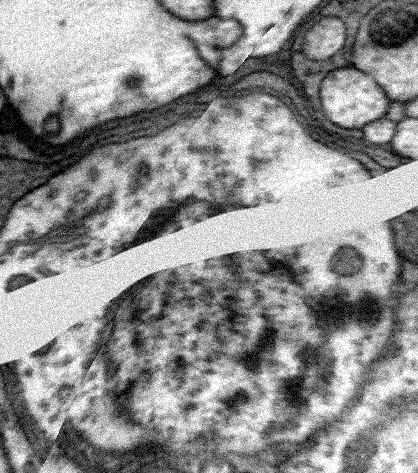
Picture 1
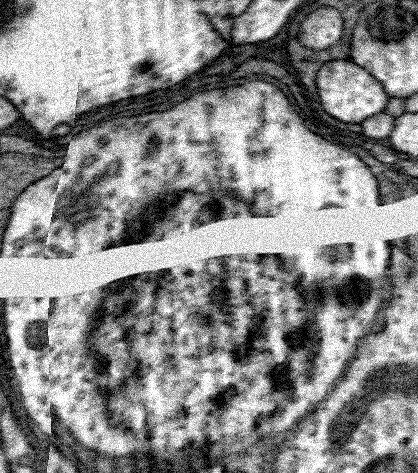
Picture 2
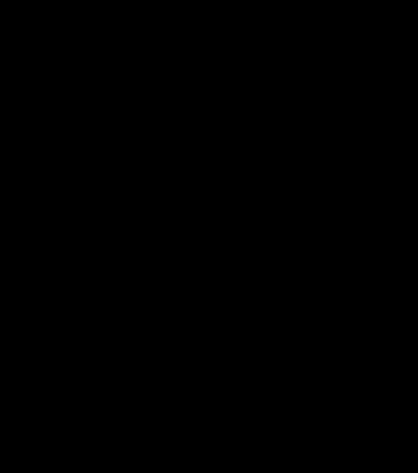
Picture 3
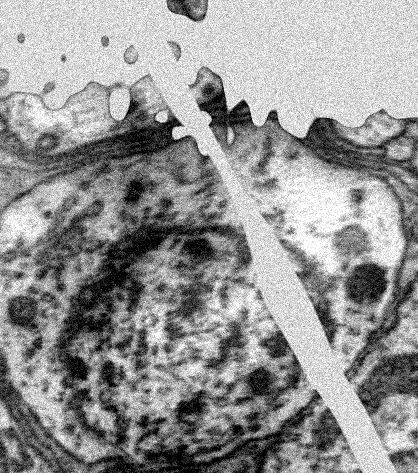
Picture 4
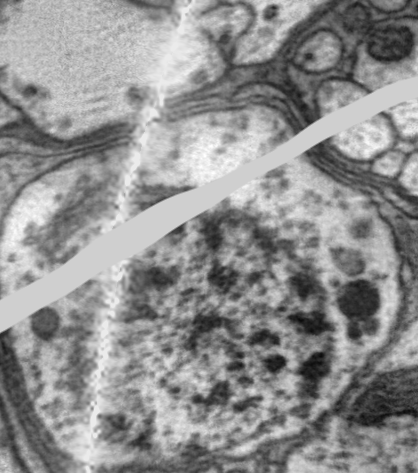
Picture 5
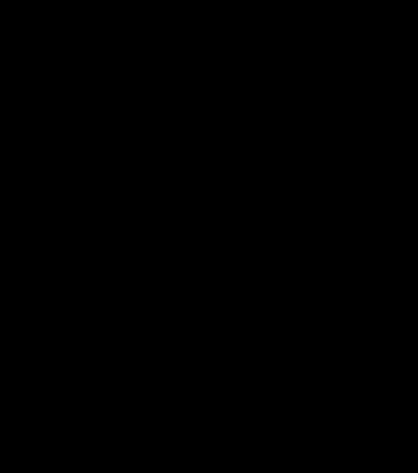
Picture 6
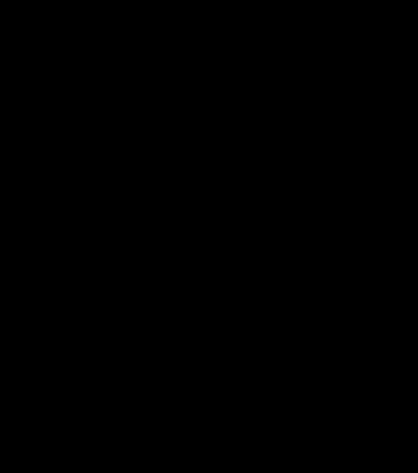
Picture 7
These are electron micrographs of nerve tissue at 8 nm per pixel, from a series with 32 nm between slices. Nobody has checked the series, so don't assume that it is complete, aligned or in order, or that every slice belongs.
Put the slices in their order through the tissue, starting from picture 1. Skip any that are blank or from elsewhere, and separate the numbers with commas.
1, 2, 4, 5

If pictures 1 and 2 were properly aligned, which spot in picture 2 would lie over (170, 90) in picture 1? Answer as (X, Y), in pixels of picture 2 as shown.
(184, 67)

